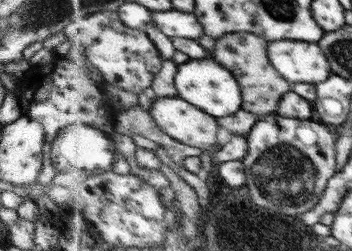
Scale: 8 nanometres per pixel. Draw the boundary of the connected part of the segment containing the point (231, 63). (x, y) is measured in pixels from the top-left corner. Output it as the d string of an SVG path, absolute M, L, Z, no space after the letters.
M232 32L232 34L228 33L224 35L224 37L220 37L216 43L216 49L212 54L212 58L215 61L219 61L219 64L224 64L224 68L228 68L230 72L236 72L236 76L238 76L238 70L240 70L240 86L242 86L242 92L244 92L244 108L245 112L250 112L251 114L256 114L264 117L265 115L271 114L272 112L276 112L279 108L278 104L280 100L282 100L282 96L285 96L288 92L292 92L290 88L292 88L292 84L288 82L288 80L284 80L278 72L276 72L276 68L270 64L270 60L268 60L268 40L266 38L262 38L262 36L254 36L254 34L236 34L236 32Z

